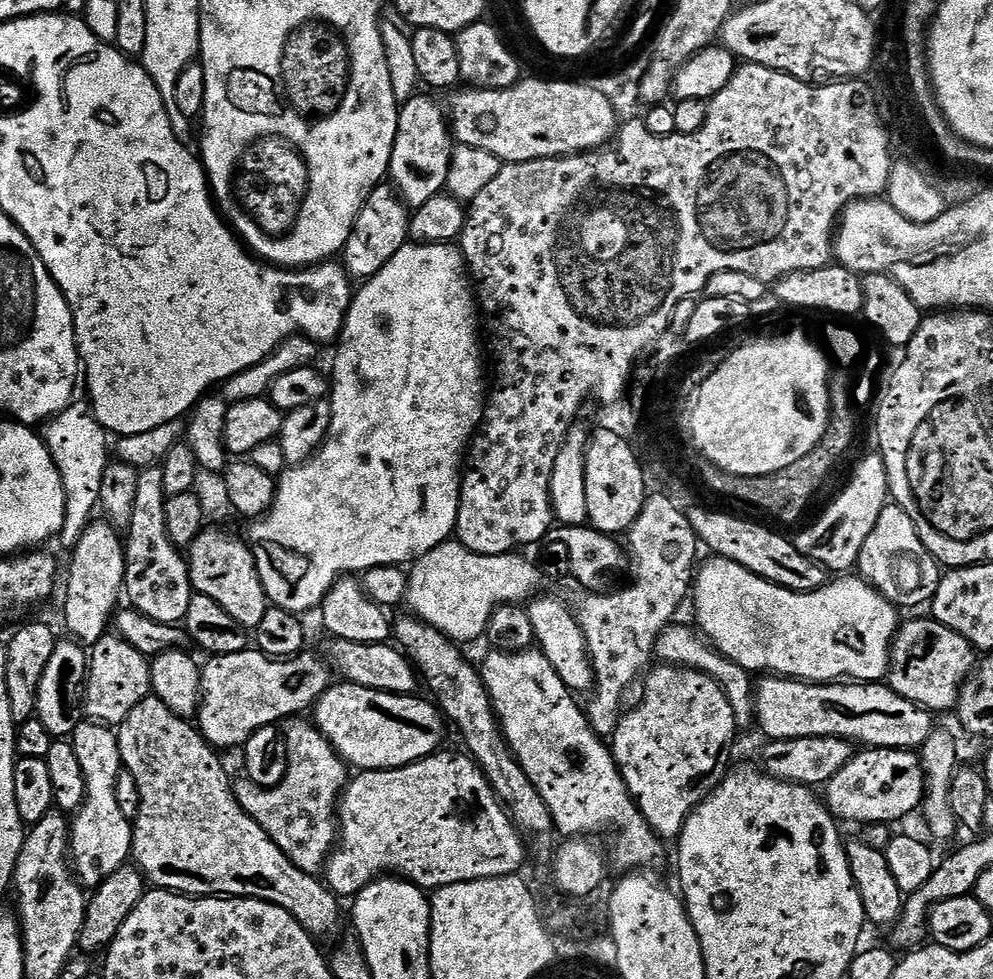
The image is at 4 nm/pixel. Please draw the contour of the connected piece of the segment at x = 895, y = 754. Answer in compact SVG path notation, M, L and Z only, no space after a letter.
M868 748L857 751L852 760L846 762L846 766L838 770L838 774L834 774L834 778L829 780L823 789L822 800L837 821L853 820L856 826L891 825L892 820L900 820L903 816L910 815L915 808L917 811L921 807L925 787L924 768L920 765L919 755L915 751L903 748Z

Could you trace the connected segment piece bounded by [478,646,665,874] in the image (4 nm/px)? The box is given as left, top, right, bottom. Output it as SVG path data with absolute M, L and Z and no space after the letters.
M539 647L525 648L522 652L492 650L489 653L484 661L479 661L478 671L482 682L488 688L492 711L496 713L504 739L512 749L513 756L522 766L526 778L530 778L542 802L546 802L555 831L557 833L560 831L561 837L564 838L580 838L585 834L592 834L588 832L604 832L607 828L613 828L620 833L612 844L611 867L613 864L620 874L632 874L637 870L651 869L648 867L659 862L665 845L656 835L656 831L644 821L640 807L628 793L620 768L612 756L611 747L592 729L585 709L581 705L580 708L576 705L577 697L572 689L564 685L562 678L558 678L554 666L550 666L550 662Z

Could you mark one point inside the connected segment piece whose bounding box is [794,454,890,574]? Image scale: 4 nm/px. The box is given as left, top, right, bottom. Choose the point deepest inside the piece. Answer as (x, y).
(835, 539)

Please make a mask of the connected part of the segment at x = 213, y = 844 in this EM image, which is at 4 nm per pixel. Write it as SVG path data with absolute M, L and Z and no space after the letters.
M151 695L147 696L142 702L138 702L138 706L134 706L134 710L130 710L127 718L118 725L120 762L127 772L134 774L134 778L138 782L138 794L140 795L140 809L132 829L131 859L134 861L135 867L144 873L145 881L149 885L165 892L175 892L182 896L195 896L197 898L219 896L221 898L261 900L289 912L313 938L334 935L340 928L341 901L313 873L298 870L298 866L294 866L294 862L290 862L290 858L286 858L282 854L282 850L278 850L278 846L274 846L274 842L268 837L266 830L262 830L262 826L258 826L258 822L254 822L252 816L246 815L240 803L236 801L233 781L231 779L228 781L228 776L224 773L224 764L216 757L219 756L217 749L206 743L199 731L193 725L191 728L188 724L191 723L185 717L174 714L170 710L170 706L166 706L157 696Z

